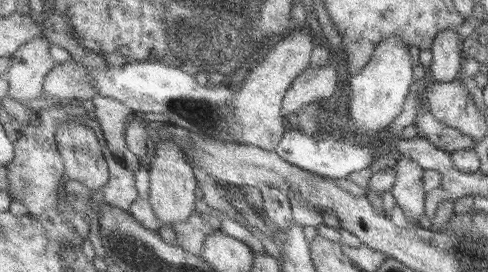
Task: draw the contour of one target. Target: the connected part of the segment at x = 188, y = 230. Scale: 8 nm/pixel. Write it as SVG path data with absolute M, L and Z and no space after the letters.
M196 212L184 222L174 225L173 229L179 245L196 256L202 256L206 239L217 233L217 230L203 219L202 214Z

